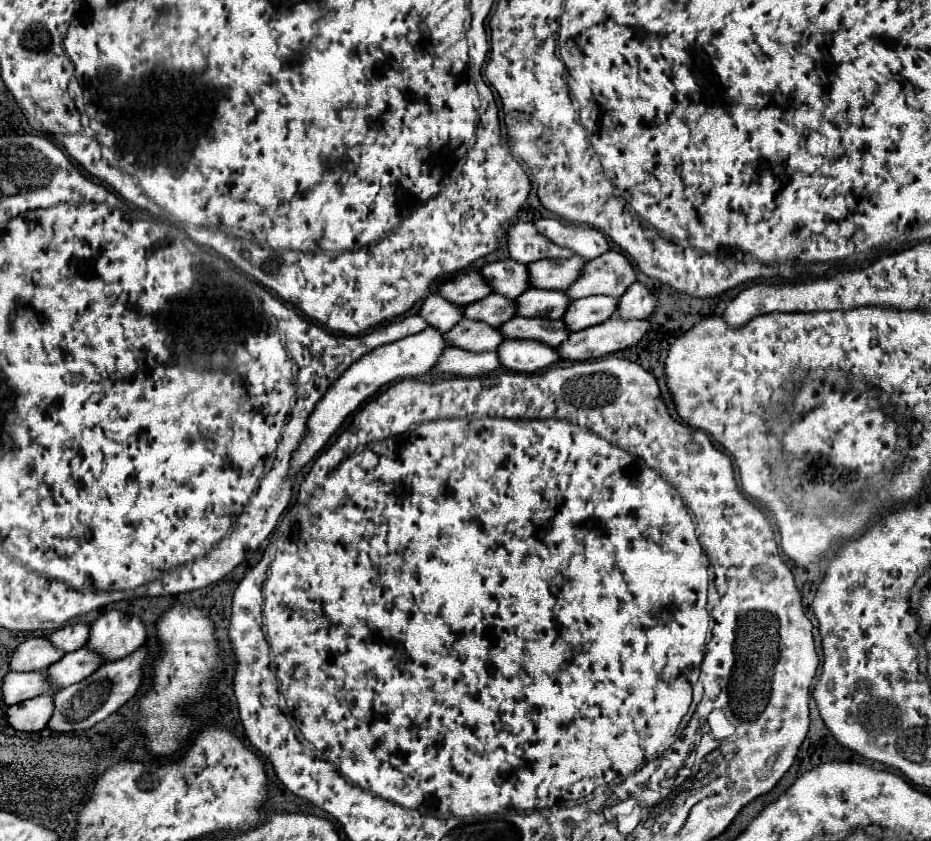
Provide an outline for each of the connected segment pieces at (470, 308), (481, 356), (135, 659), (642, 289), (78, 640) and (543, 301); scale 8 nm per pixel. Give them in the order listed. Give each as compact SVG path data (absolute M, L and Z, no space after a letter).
M500 293L488 295L488 299L480 299L476 303L470 303L464 307L464 317L468 319L480 319L484 323L492 323L494 327L500 327L508 319L512 319L518 311L518 305L514 299L508 299Z
M450 347L450 351L444 351L444 359L436 365L436 373L448 373L448 375L460 375L460 377L480 377L488 375L496 369L500 369L500 357L496 351L466 351L460 347Z
M142 645L140 649L136 649L132 655L126 655L124 659L104 663L100 669L96 669L84 681L74 683L66 689L60 689L54 695L56 711L54 711L48 727L54 731L84 731L84 729L90 729L96 723L104 721L108 715L112 715L116 709L120 709L126 701L130 701L138 693L142 679L144 679L142 665L144 665L146 657L148 657L148 647Z
M636 281L628 291L620 297L620 317L648 319L656 309L656 295L648 291L648 287Z
M74 623L74 625L66 625L58 631L54 631L50 637L48 637L58 649L62 649L64 653L70 653L70 651L76 651L80 647L84 647L90 639L90 625L86 623Z
M530 287L524 291L520 299L520 315L524 317L548 317L548 319L562 319L568 311L568 305L572 299L566 295L566 291L556 289L536 289Z

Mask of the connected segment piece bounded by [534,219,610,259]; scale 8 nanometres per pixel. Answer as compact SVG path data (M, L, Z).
M538 219L534 221L534 225L550 241L572 249L576 255L582 255L584 259L596 259L602 253L610 251L606 237L590 225L574 225L564 223L560 219Z

